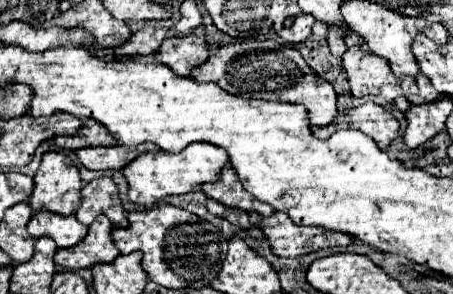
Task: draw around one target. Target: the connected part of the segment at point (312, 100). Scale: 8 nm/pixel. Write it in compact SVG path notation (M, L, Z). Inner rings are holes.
M257 44L261 48L237 48L237 46L219 46L211 50L207 62L191 70L191 78L195 82L215 82L225 92L235 94L239 98L261 98L261 100L279 100L279 102L291 102L301 104L307 110L311 126L327 126L339 112L337 112L337 94L329 82L325 82L321 76L317 76L303 56L289 46L279 46L277 50L271 50L269 44L265 46Z

